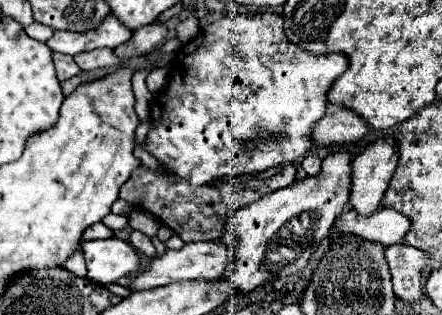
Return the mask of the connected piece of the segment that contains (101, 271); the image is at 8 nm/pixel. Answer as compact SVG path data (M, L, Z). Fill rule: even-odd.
M89 240L81 246L87 262L87 278L95 284L105 286L111 282L119 282L119 278L127 278L141 272L139 254L125 240Z

